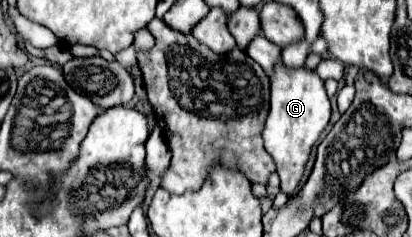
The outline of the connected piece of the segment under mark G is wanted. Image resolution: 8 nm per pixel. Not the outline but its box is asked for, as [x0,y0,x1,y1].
[262,65,330,195]

